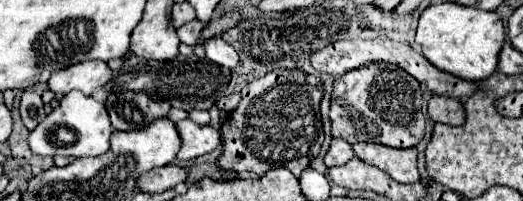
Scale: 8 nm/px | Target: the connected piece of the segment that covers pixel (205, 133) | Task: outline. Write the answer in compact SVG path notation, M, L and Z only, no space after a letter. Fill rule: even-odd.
M185 118L177 122L179 136L183 140L183 146L177 154L177 160L187 162L197 156L213 152L221 144L221 134L213 126L199 126L193 120Z

